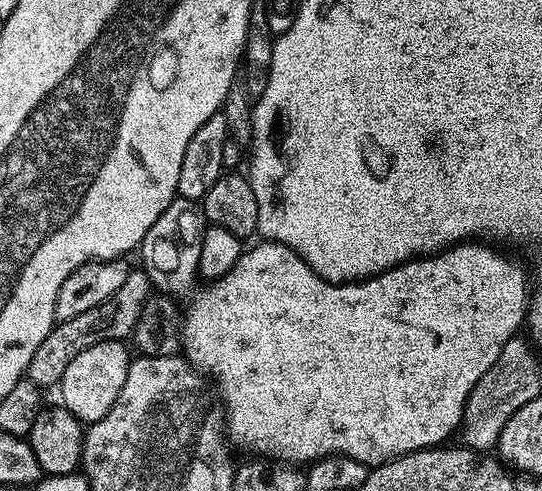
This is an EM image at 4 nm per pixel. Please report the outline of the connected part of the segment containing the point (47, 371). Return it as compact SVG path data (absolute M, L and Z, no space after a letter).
M131 270L127 274L127 282L123 282L123 286L119 286L119 290L115 290L115 294L107 298L107 302L99 302L99 306L94 306L84 314L78 314L76 318L67 318L54 323L47 338L39 342L39 350L35 350L31 358L27 379L35 382L42 390L49 390L52 384L53 387L60 385L63 370L67 370L71 358L75 358L75 354L83 354L87 346L95 346L95 342L104 340L128 341L153 291L153 284L144 270Z

